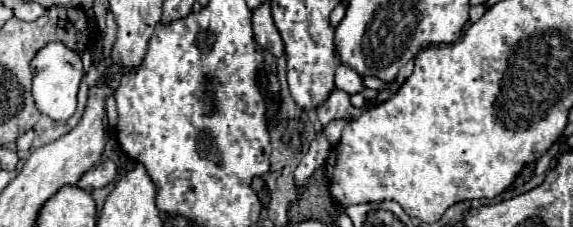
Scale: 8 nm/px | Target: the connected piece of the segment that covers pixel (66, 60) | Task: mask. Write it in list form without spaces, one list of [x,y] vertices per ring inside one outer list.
[[[50,41],[48,45],[44,45],[34,55],[34,59],[30,61],[30,67],[34,71],[34,77],[32,77],[32,97],[34,97],[36,109],[40,113],[52,117],[54,121],[66,121],[68,117],[72,117],[74,111],[76,111],[78,85],[80,85],[80,79],[84,75],[80,53],[70,49],[68,45],[64,45],[60,41]]]

